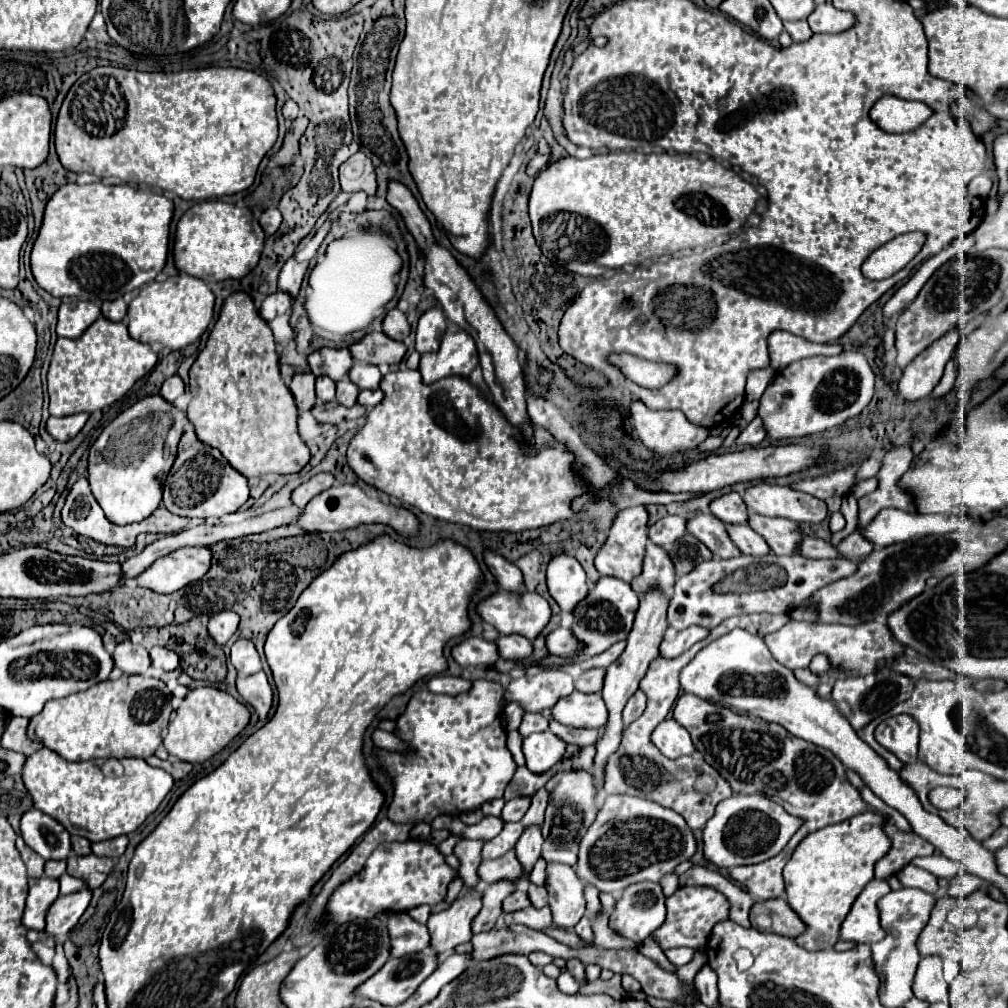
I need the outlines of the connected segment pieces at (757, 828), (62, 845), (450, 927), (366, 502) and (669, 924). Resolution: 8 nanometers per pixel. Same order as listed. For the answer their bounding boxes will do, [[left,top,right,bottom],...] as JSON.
[[703,795,799,867],[21,809,71,859],[427,891,481,955],[295,483,419,535],[651,887,729,951]]

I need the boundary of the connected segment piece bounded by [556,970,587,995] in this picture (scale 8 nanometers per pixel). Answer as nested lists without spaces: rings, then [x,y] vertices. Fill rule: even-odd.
[[[562,970],[556,982],[561,992],[573,995],[578,993],[580,988],[587,983],[587,980],[583,983],[579,983],[567,970]]]

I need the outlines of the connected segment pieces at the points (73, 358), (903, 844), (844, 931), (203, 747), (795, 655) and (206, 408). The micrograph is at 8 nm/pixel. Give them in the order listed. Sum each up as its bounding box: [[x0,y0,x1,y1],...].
[[49,317,157,417],[877,821,935,879],[841,879,889,943],[163,687,249,763],[763,621,903,677],[189,291,309,477]]

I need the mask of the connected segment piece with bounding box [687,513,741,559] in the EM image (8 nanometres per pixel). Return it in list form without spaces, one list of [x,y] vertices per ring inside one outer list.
[[[699,513],[687,521],[687,531],[695,535],[719,559],[739,557],[741,551],[731,541],[725,523],[709,513]]]

